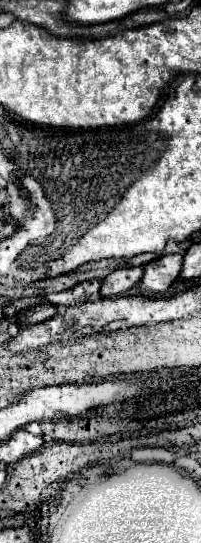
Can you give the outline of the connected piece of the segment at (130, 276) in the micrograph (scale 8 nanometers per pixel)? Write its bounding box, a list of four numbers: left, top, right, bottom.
[100,267,144,297]

